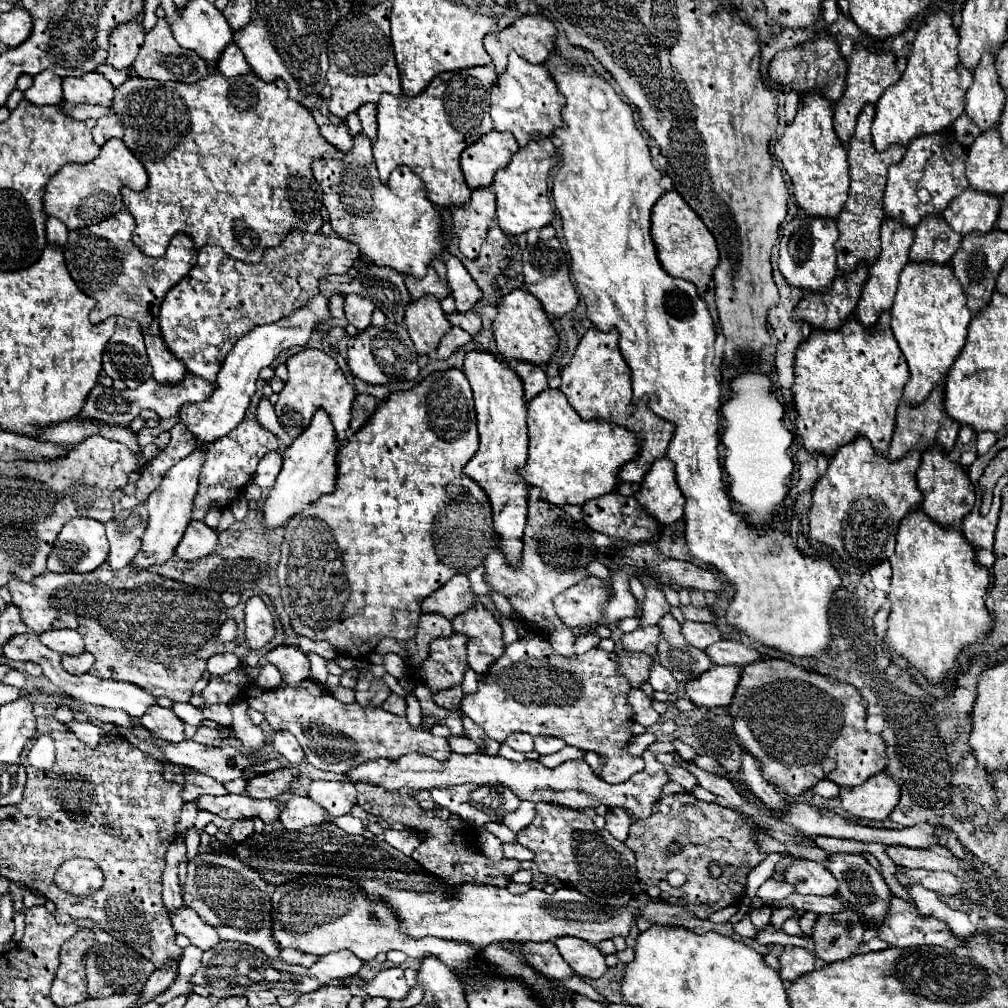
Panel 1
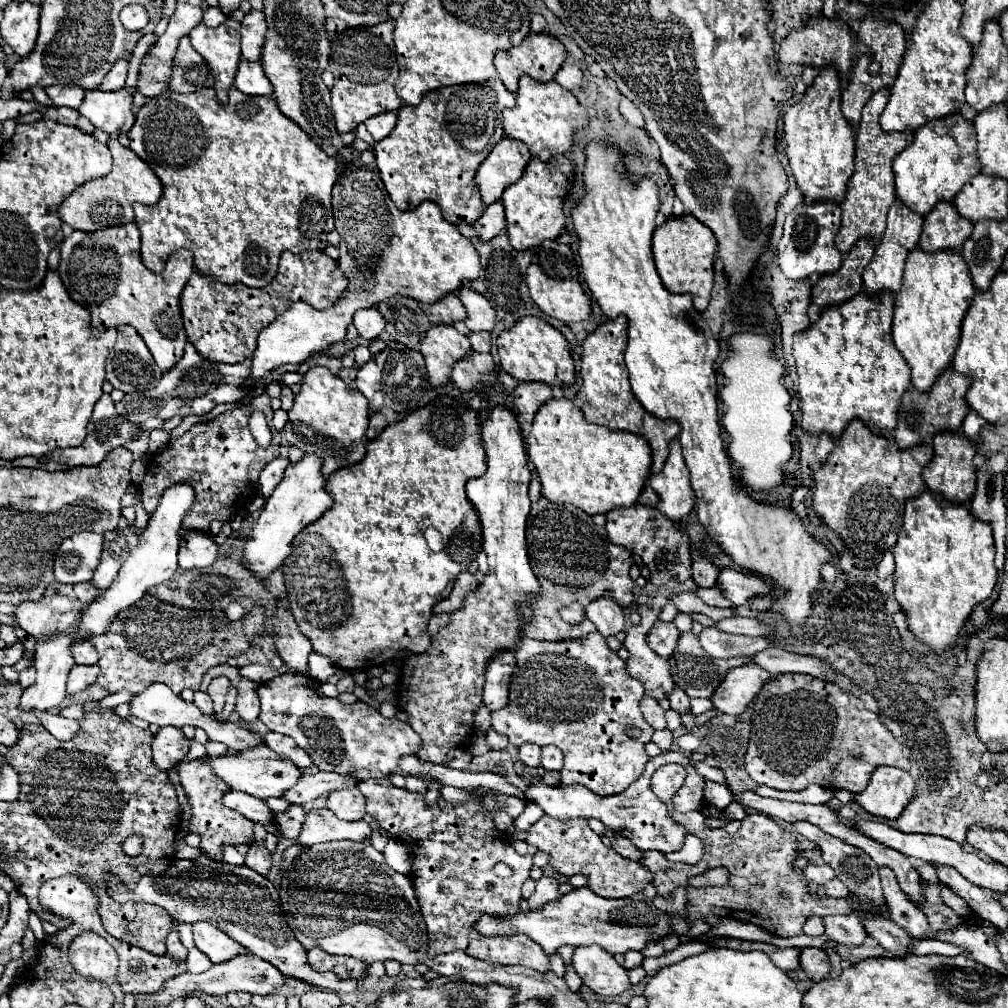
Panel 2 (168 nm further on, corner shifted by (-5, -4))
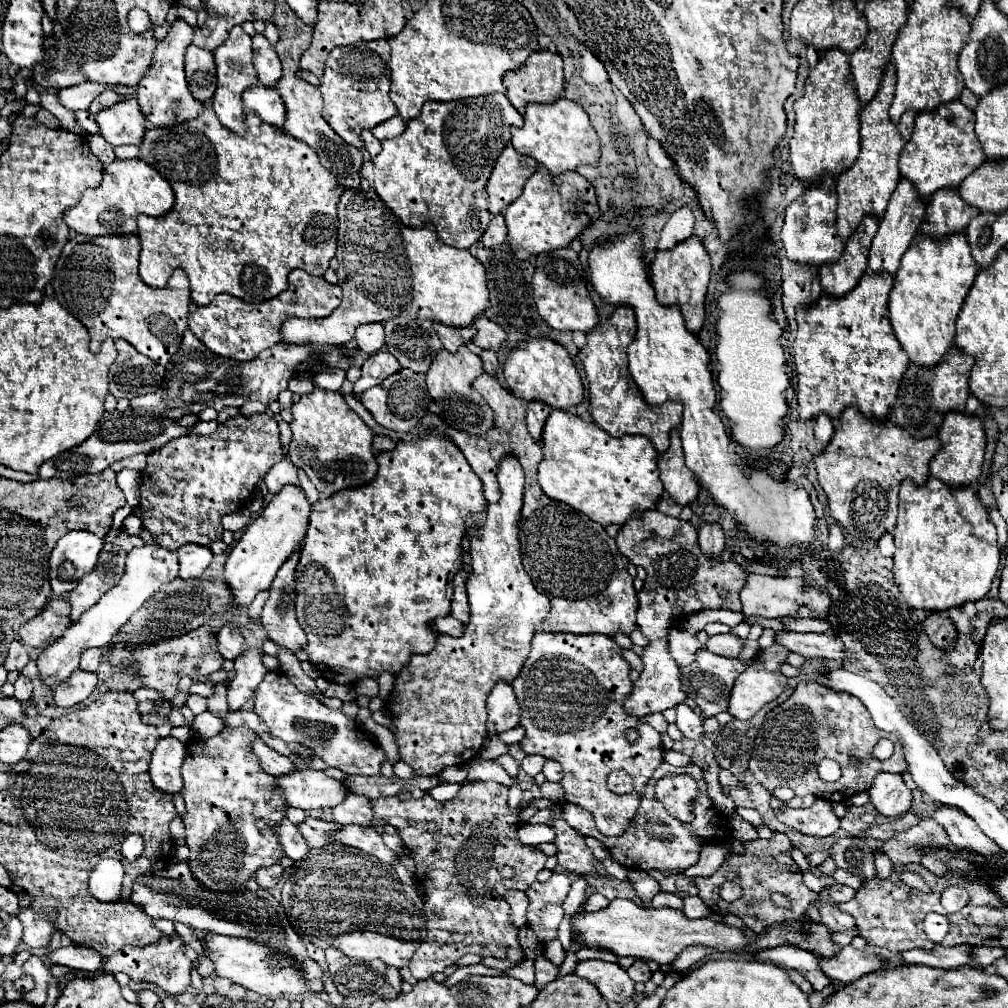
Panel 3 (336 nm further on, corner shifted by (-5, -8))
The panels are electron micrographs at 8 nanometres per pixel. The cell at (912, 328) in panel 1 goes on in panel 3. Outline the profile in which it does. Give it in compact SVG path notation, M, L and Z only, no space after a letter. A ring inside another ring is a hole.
M964 232L962 236L942 240L942 244L934 244L934 240L926 240L926 236L916 234L900 260L900 268L894 274L894 286L888 298L892 328L912 362L932 368L952 348L956 334L954 322L972 282L976 280L976 274L978 264L972 260Z

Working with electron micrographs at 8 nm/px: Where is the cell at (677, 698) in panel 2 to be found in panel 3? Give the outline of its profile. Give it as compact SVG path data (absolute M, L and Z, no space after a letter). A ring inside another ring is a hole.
M678 704L676 712L678 712L678 718L676 718L678 730L690 740L700 740L702 734L704 734L702 718L698 714L694 714L692 708L688 708L686 704Z

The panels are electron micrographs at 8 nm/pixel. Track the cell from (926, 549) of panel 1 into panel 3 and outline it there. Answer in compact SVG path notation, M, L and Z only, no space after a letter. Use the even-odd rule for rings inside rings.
M928 478L926 484L918 486L912 480L904 480L900 486L900 508L898 522L894 526L894 580L910 608L926 610L948 610L968 600L976 602L986 596L990 584L1000 566L1000 548L996 528L988 518L988 510L982 504L976 490L970 488L946 488L946 484Z

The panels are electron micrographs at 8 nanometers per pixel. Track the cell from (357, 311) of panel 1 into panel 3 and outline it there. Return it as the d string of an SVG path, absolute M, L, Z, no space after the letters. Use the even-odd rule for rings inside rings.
M364 324L356 328L354 340L358 342L358 348L366 354L376 354L384 346L384 328L382 324Z

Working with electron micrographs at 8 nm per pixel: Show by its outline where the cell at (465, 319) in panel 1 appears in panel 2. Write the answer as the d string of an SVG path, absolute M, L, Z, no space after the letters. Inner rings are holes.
M470 332L468 338L470 338L472 348L476 352L490 352L490 348L492 348L492 334L490 332Z

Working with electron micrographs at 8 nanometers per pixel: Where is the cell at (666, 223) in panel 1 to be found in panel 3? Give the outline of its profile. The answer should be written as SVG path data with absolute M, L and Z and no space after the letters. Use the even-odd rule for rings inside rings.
M692 236L672 250L658 250L650 266L650 282L654 286L656 300L662 306L678 306L686 320L686 328L692 334L698 334L704 324L704 296L710 282L710 258L700 238Z

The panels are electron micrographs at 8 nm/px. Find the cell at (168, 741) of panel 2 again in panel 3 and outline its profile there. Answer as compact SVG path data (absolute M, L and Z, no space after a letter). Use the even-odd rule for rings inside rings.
M168 736L160 738L152 762L150 762L150 778L154 788L166 794L178 794L182 790L182 774L180 766L184 762L186 744Z

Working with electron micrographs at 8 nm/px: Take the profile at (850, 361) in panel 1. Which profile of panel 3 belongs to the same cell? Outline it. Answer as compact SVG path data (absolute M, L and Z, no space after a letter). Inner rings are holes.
M864 274L858 286L840 298L822 294L812 306L796 308L796 340L792 344L798 372L800 420L820 414L838 418L846 406L858 406L870 420L884 420L896 400L908 356L888 320L892 276Z

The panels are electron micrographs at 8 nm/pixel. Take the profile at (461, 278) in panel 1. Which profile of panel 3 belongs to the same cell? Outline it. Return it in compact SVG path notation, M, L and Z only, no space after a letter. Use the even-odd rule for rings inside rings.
M480 316L474 322L474 326L476 326L478 332L476 332L476 338L472 342L476 346L480 346L482 350L494 350L494 352L498 352L502 348L502 344L506 342L506 332L498 324L490 322L486 316Z

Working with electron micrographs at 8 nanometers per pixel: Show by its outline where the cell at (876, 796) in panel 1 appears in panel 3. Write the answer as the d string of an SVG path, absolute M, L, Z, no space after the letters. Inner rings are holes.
M880 772L874 778L874 784L868 790L872 804L884 816L898 816L910 810L912 792L906 788L904 780L898 774Z

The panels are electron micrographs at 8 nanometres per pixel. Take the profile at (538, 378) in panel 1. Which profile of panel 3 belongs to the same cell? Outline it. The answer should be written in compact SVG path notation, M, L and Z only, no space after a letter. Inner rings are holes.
M530 402L528 404L526 422L528 422L528 432L532 434L534 440L542 440L542 428L544 428L550 412L552 412L552 408L542 404L542 402Z

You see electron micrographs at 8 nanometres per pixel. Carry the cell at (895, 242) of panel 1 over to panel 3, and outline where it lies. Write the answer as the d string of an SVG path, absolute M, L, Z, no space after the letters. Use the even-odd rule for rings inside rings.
M902 178L896 192L892 194L892 198L888 202L884 216L880 218L880 228L874 236L870 252L868 252L868 266L872 272L884 272L886 270L890 274L896 274L896 270L900 266L900 258L908 250L908 246L910 246L912 238L916 236L918 226L924 218L924 208L926 208L926 202L918 200L918 192L914 192L914 186L910 184L910 180Z

